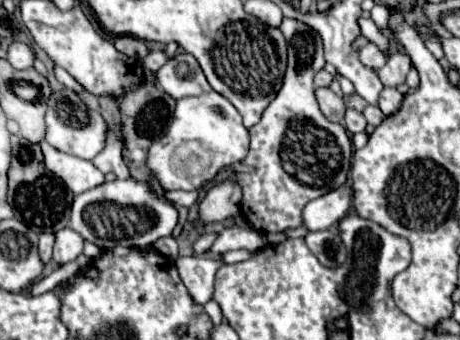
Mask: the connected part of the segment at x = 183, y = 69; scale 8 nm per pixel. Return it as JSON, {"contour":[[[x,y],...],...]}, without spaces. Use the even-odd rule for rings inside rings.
{"contour":[[[179,53],[171,57],[159,71],[157,71],[157,83],[173,97],[197,97],[211,91],[211,85],[207,83],[197,59],[189,53]]]}

